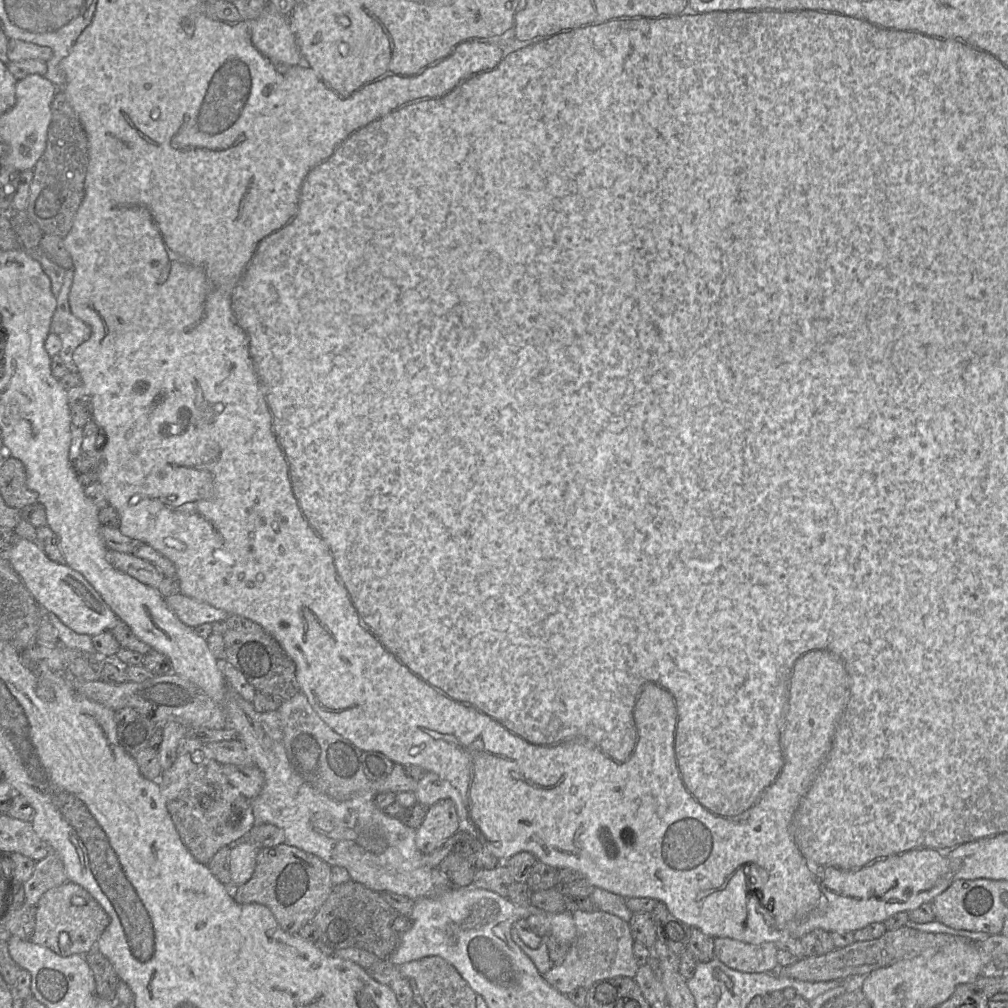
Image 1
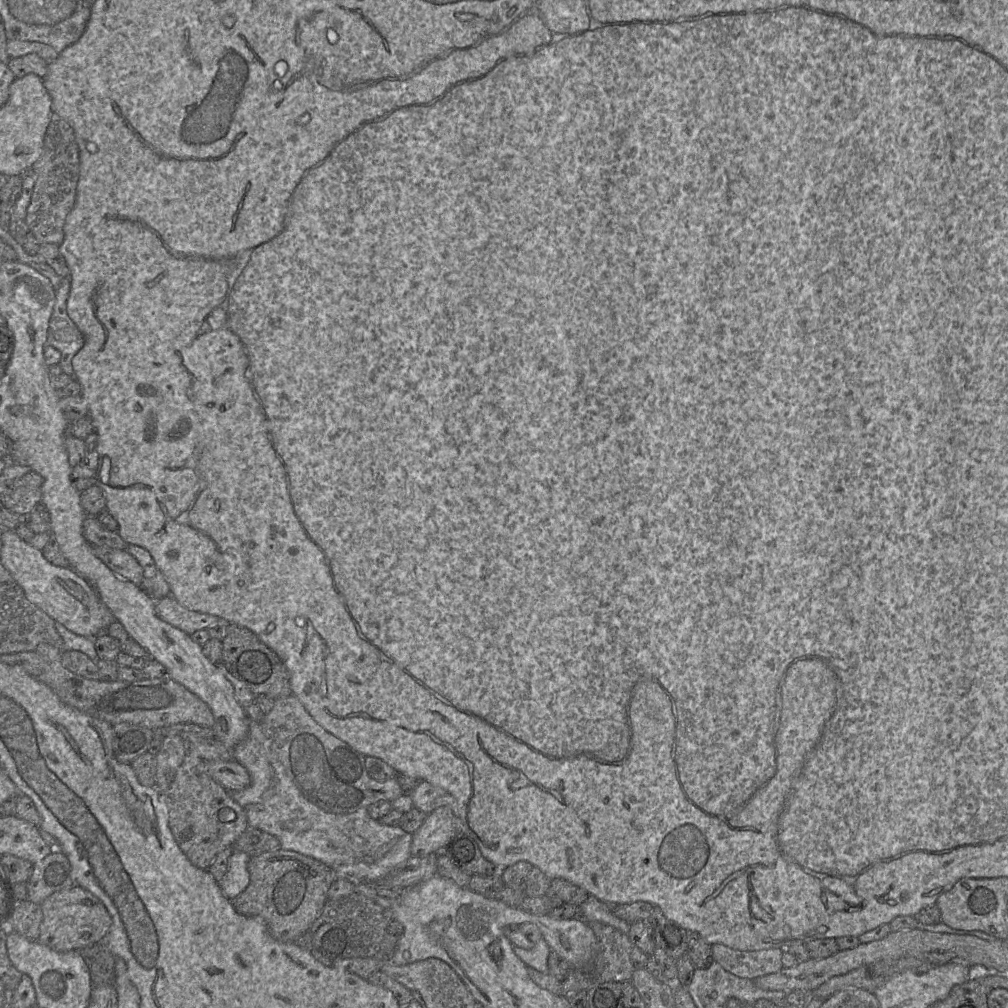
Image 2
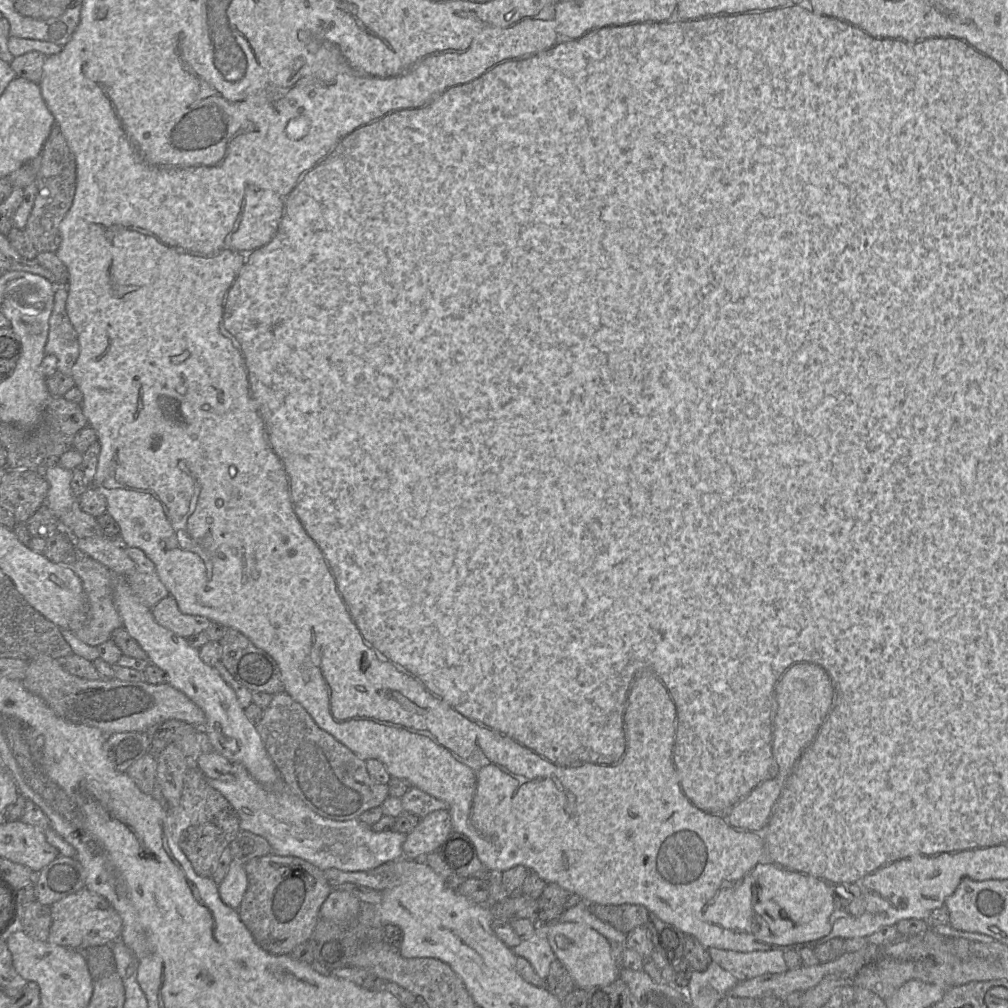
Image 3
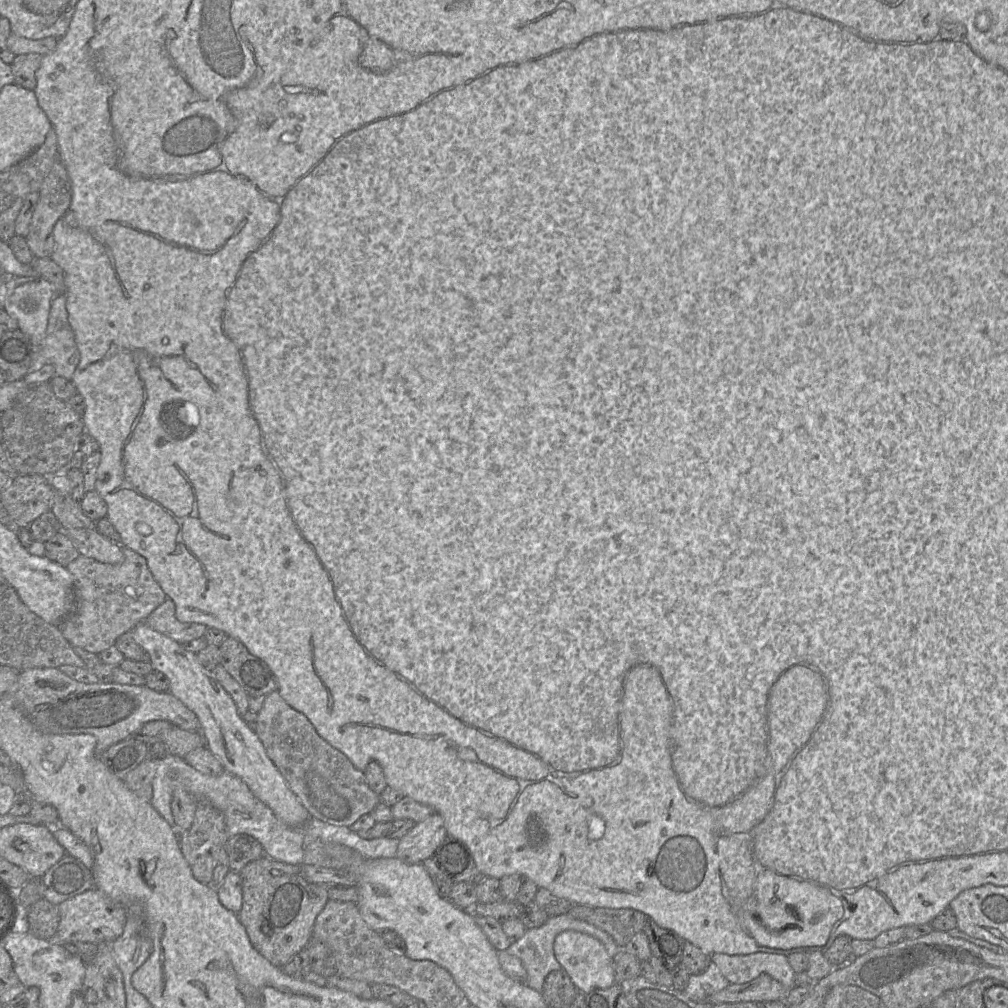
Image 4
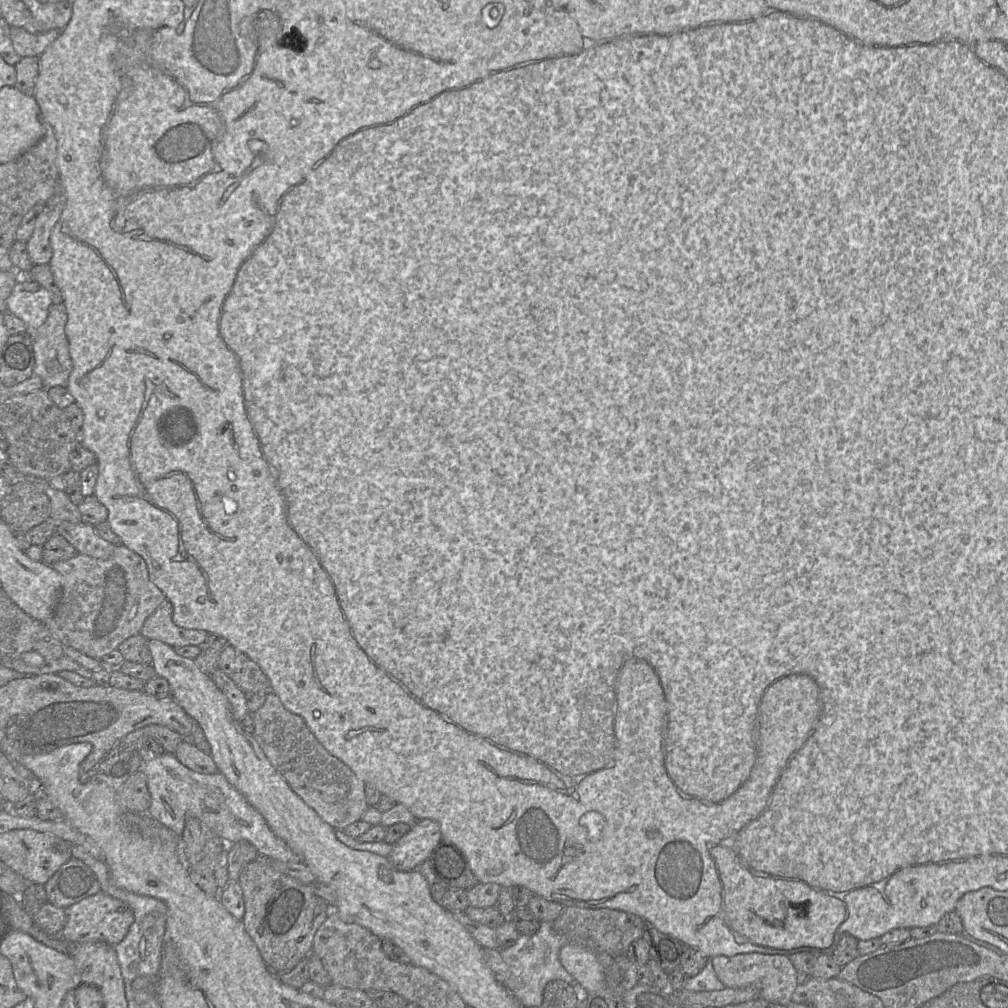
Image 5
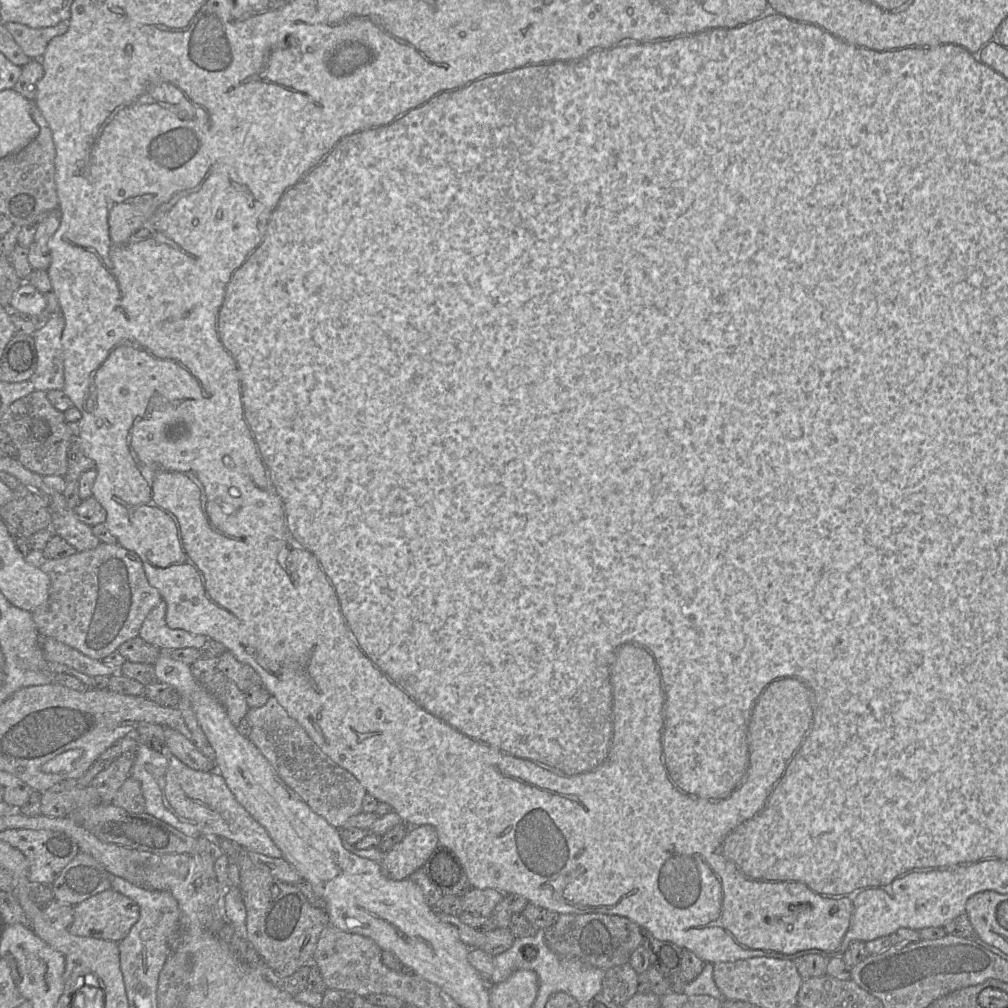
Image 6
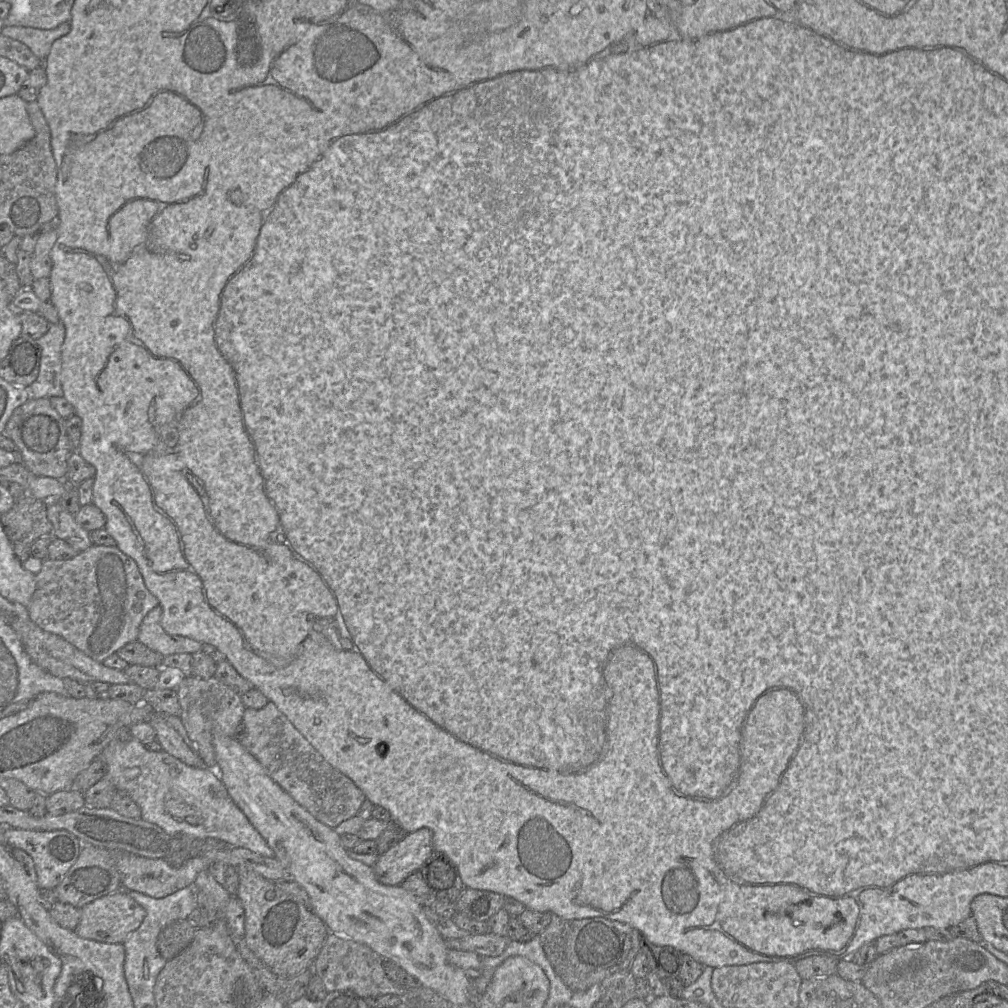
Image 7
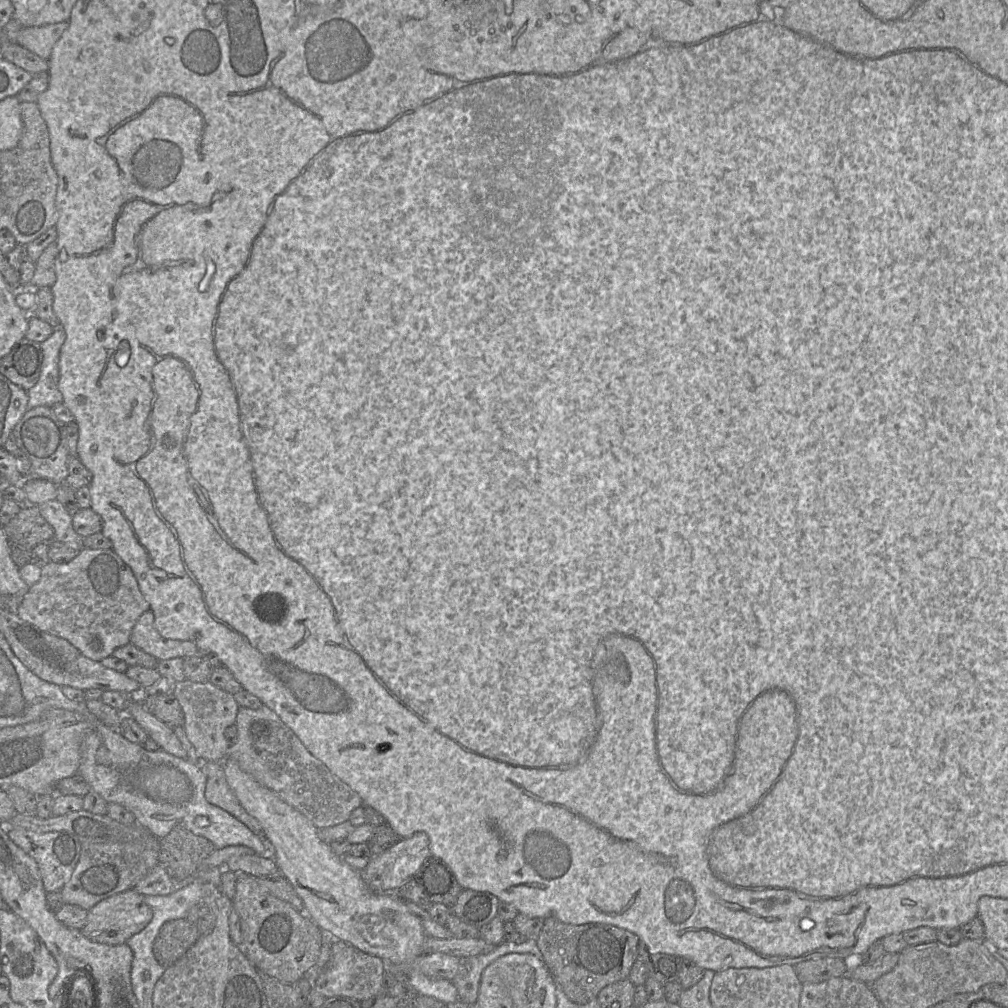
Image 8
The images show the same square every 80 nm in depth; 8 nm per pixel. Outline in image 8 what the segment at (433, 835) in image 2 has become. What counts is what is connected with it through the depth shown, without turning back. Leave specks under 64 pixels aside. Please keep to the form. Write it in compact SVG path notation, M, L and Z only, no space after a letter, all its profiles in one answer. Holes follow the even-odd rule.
M425 832L401 839L381 855L372 855L362 878L376 893L395 893L419 870L430 856L429 837Z

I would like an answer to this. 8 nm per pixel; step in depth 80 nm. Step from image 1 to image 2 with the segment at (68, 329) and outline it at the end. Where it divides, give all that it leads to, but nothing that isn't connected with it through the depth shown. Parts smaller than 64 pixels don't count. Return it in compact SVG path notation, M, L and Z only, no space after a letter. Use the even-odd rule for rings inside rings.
M63 278L55 292L56 301L49 321L46 344L61 353L59 365L66 374L73 376L72 359L83 347L84 336L67 313L70 288L70 278Z

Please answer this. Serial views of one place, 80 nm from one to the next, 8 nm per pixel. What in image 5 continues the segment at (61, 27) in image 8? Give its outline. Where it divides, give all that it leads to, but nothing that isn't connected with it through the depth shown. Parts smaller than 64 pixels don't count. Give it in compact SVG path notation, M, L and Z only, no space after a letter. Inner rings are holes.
M10 27L10 38L15 52L20 57L39 57L60 35L61 30L30 33L19 27Z

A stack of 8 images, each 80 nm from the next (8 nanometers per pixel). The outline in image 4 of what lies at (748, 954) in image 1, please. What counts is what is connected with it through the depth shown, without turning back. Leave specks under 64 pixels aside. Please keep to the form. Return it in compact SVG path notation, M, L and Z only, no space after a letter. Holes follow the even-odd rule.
M756 952L748 955L727 955L715 953L711 961L730 984L750 982L761 974L767 974L786 989L796 987L796 973L784 955Z

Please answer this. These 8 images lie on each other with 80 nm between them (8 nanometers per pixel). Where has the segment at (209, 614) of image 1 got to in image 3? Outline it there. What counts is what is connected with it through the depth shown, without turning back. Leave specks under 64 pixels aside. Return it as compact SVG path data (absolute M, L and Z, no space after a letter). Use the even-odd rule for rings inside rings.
M170 595L159 601L151 610L159 625L183 638L205 631L212 623L203 616L183 614L176 600Z

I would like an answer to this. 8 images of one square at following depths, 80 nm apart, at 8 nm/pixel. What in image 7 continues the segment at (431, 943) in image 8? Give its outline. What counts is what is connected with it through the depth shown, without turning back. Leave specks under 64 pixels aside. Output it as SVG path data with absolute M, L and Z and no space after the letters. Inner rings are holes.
M493 933L468 935L459 939L446 939L449 950L469 951L481 957L495 957L501 955L509 943L506 936Z

